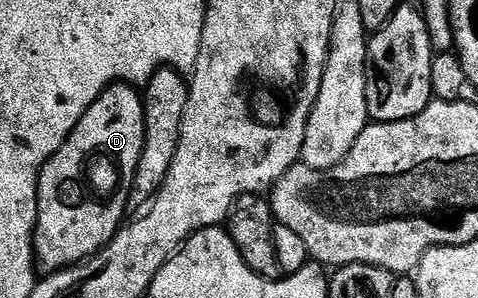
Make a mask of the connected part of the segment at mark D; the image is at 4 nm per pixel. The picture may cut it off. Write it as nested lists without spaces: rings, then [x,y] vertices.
[[[114,83],[86,110],[84,117],[80,117],[76,129],[72,129],[72,133],[66,138],[64,145],[60,145],[60,149],[56,149],[56,153],[46,162],[44,169],[40,173],[40,181],[38,182],[38,220],[34,226],[34,258],[41,270],[43,267],[43,272],[53,273],[62,271],[65,267],[73,267],[89,259],[90,256],[95,255],[97,251],[101,251],[103,247],[108,246],[113,241],[114,234],[118,232],[118,228],[122,226],[127,218],[126,207],[128,208],[130,203],[130,186],[134,180],[136,165],[140,161],[140,153],[143,149],[144,105],[142,104],[142,95],[139,88],[129,83]]]

